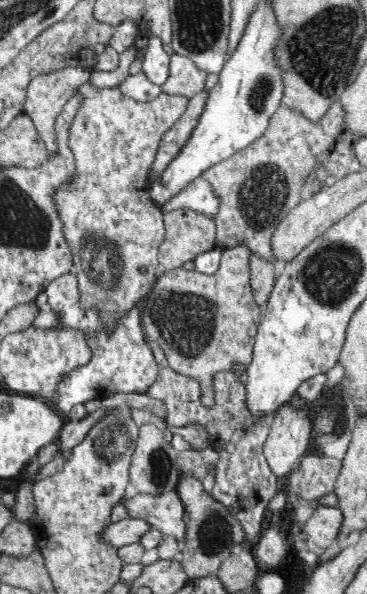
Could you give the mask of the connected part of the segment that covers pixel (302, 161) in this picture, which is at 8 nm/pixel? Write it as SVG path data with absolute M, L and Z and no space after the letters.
M339 99L330 106L330 110L324 114L323 119L314 126L308 117L302 116L297 110L283 101L278 110L271 117L269 129L249 147L240 149L235 155L224 162L218 163L207 171L204 177L211 179L216 187L220 199L224 202L223 209L218 211L215 218L216 242L220 249L233 249L237 246L244 246L250 252L256 253L268 261L275 262L274 252L272 252L272 237L275 235L280 221L294 209L298 203L302 202L300 193L304 187L305 180L316 170L317 158L330 148L340 135L344 134L344 109Z

